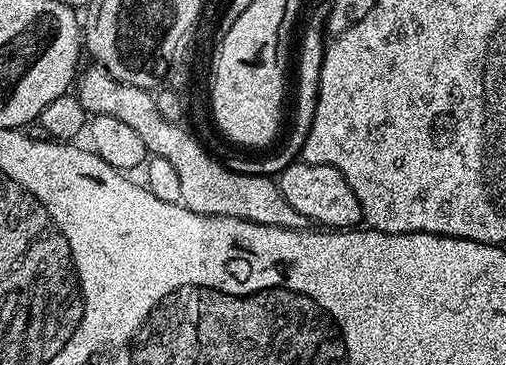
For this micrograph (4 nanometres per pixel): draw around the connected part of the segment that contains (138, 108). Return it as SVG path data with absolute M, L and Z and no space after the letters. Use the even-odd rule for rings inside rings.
M91 64L88 67L77 78L77 97L80 104L87 109L88 115L100 114L129 124L129 128L133 128L133 132L141 136L148 155L169 160L181 184L182 205L205 216L229 216L286 230L308 229L307 218L301 216L301 212L297 212L297 208L293 208L293 204L289 204L285 196L281 196L278 181L258 172L242 174L239 170L222 166L217 159L207 155L206 148L193 135L187 134L186 125L165 120L165 116L157 112L155 94L151 90L121 84L113 80L113 76L109 76L100 66Z

